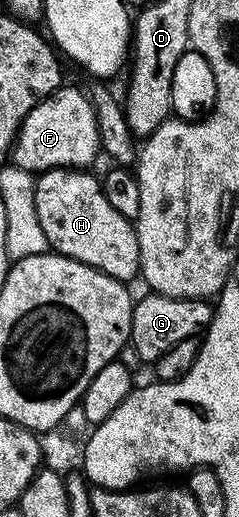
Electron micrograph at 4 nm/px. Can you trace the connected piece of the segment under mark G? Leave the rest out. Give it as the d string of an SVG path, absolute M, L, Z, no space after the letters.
M151 292L144 300L134 303L129 344L136 348L142 364L153 364L168 348L180 344L180 340L205 335L214 319L215 307L204 298L173 298Z

